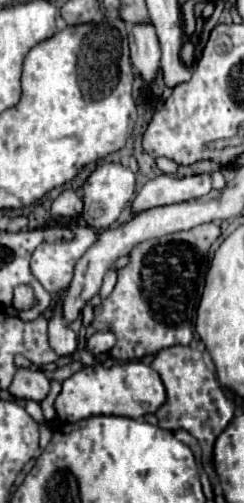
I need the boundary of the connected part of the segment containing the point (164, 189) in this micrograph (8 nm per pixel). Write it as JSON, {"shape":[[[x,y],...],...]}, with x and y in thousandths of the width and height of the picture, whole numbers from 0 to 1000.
{"shape":[[[660,346],[627,358],[611,358],[545,394],[537,421],[570,425],[611,414],[643,410],[701,410],[734,406],[807,390],[840,390],[865,378],[865,350],[783,350],[783,354],[709,354],[684,346]]]}

